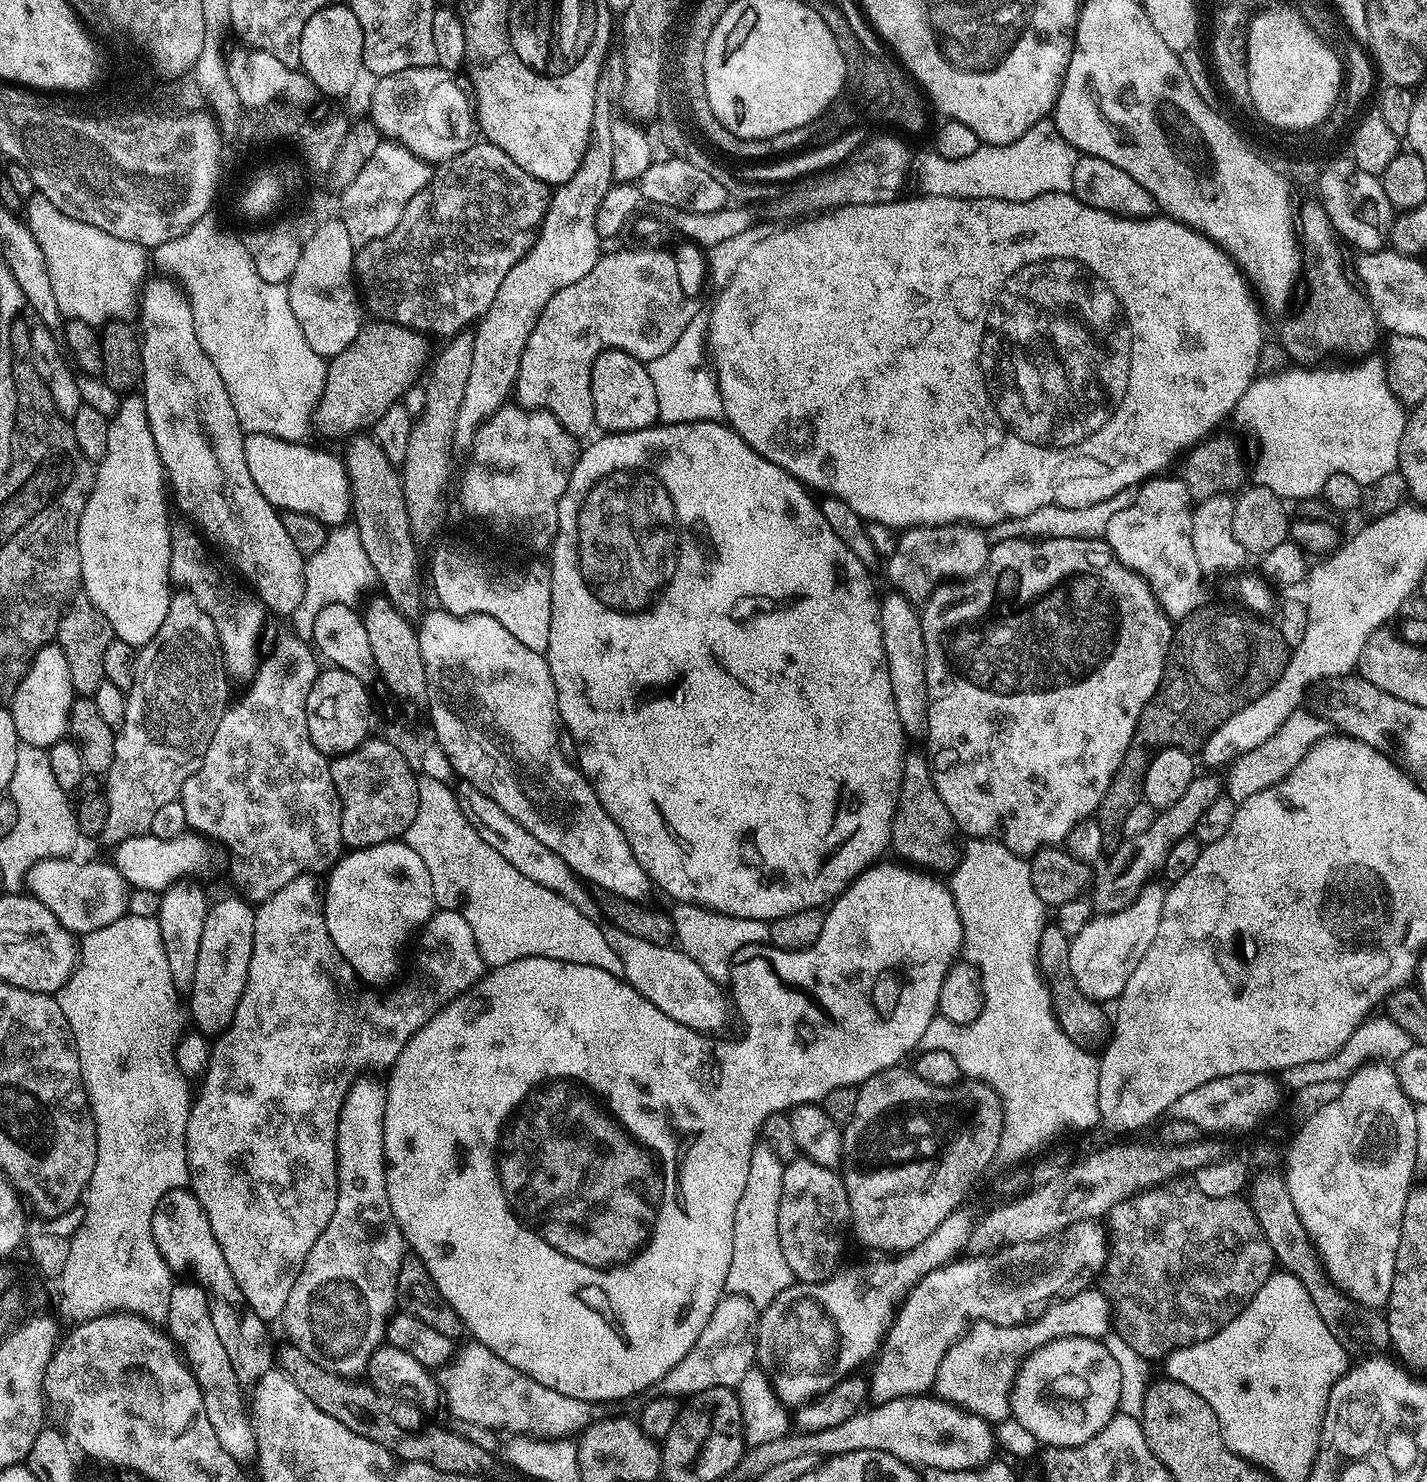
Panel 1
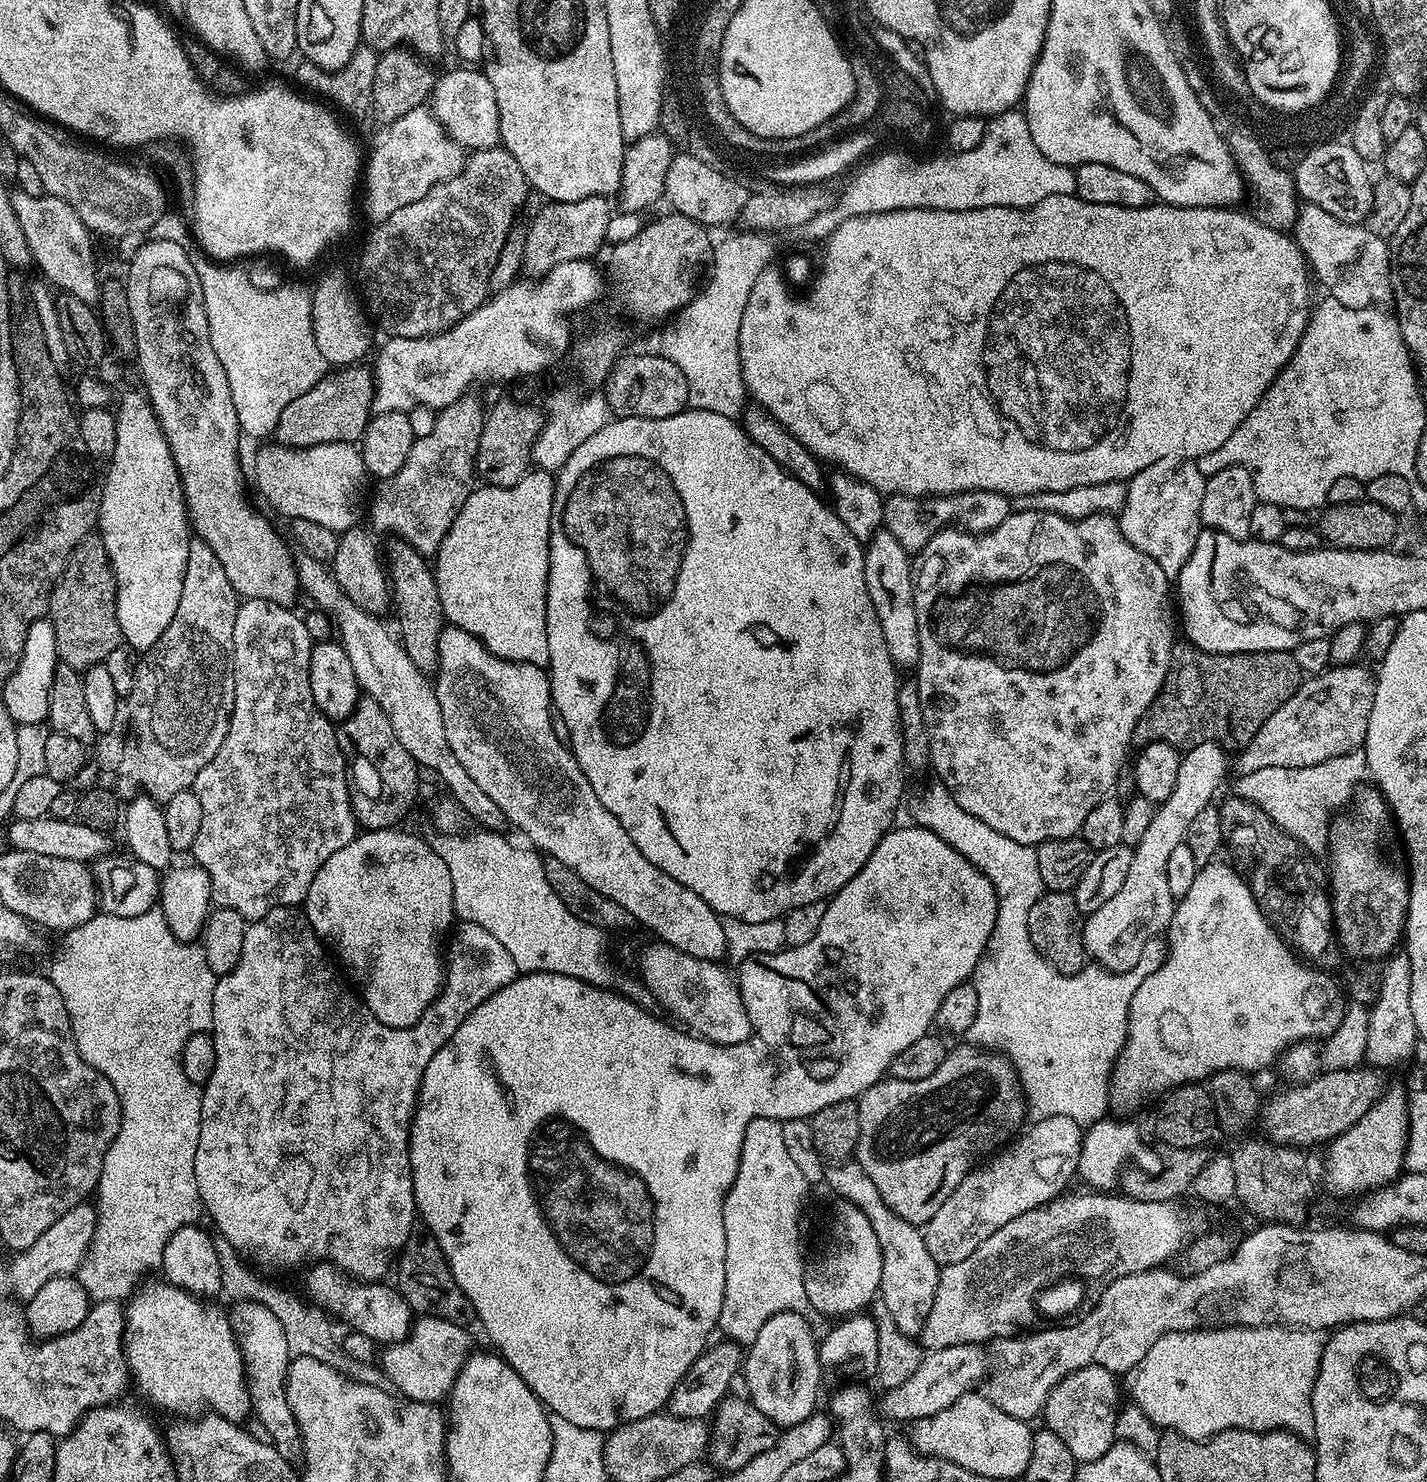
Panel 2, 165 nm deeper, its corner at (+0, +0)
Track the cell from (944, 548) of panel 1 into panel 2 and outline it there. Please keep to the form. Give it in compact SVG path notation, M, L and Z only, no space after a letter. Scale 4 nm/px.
M974 490L973 492L955 492L953 496L907 496L901 492L889 495L884 502L884 528L910 554L920 554L929 547L932 535L943 524L965 524L969 533L983 534L994 531L1012 512L1009 497L1000 492Z

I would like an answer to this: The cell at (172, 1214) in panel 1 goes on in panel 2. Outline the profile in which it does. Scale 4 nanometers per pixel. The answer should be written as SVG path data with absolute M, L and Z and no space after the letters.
M237 1300L231 1305L230 1319L240 1353L244 1356L244 1375L248 1378L248 1393L252 1403L251 1415L264 1427L263 1435L269 1441L280 1440L284 1452L296 1444L300 1435L294 1414L288 1405L284 1382L288 1378L290 1351L286 1330L277 1316L266 1306L253 1300Z

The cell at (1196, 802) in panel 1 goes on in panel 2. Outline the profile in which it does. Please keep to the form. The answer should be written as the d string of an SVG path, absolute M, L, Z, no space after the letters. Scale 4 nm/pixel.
M1353 662L1343 666L1332 666L1319 675L1305 679L1298 691L1285 704L1278 706L1278 710L1274 710L1274 714L1270 714L1266 722L1262 722L1258 734L1250 738L1248 745L1235 753L1235 775L1241 777L1267 768L1300 768L1304 764L1343 752L1345 748L1364 745L1376 681L1371 671L1368 673L1358 665L1359 663Z

